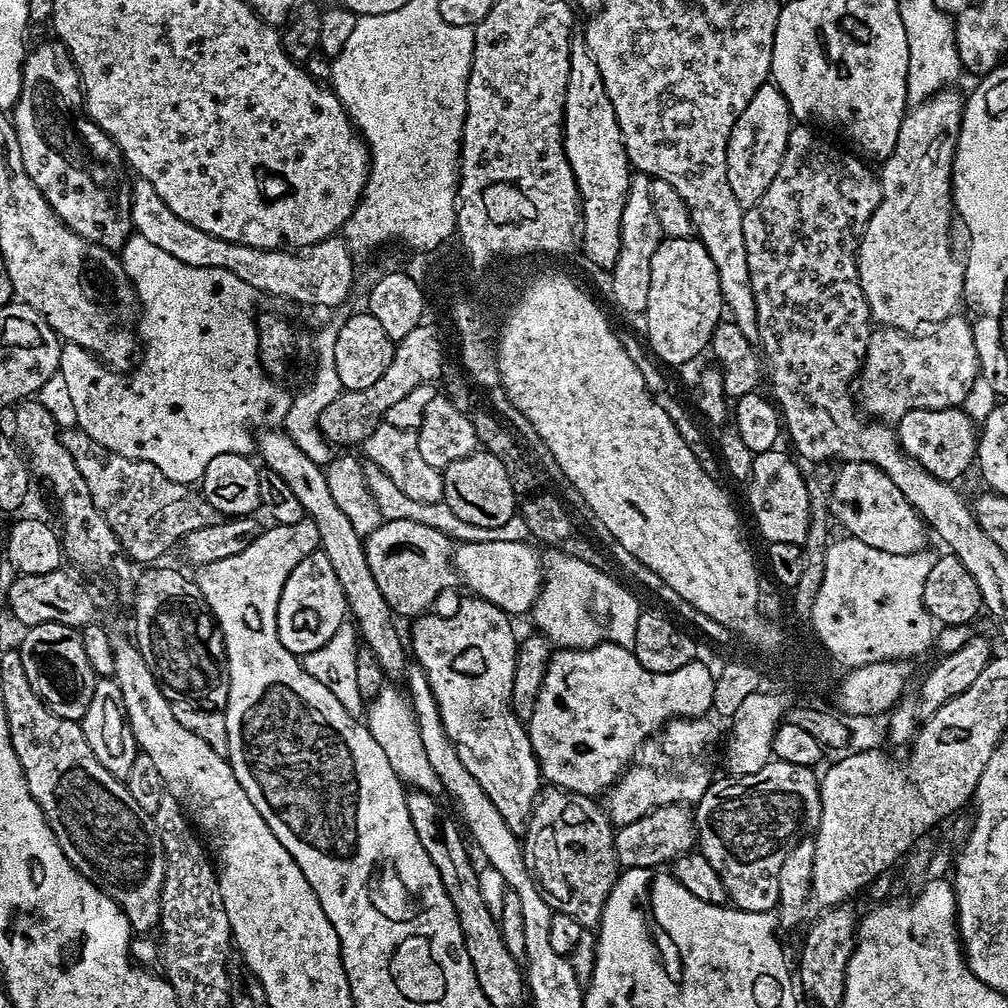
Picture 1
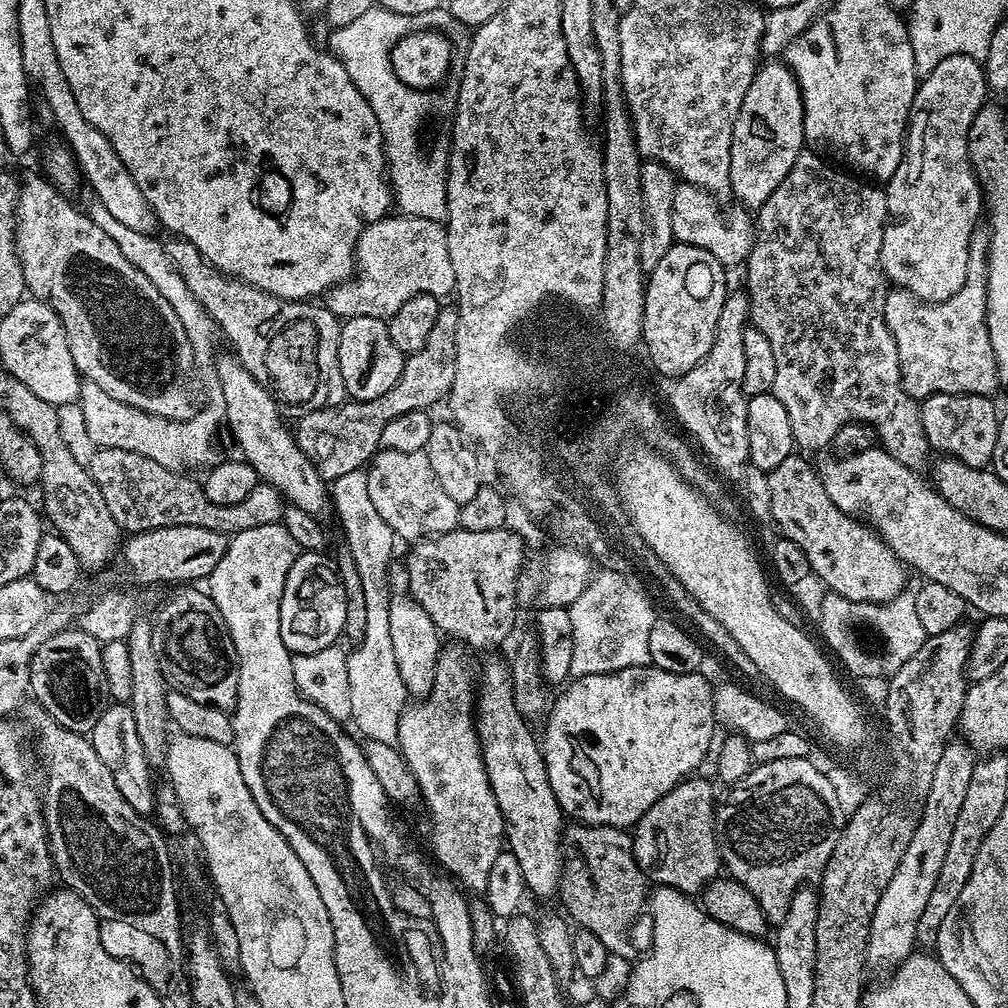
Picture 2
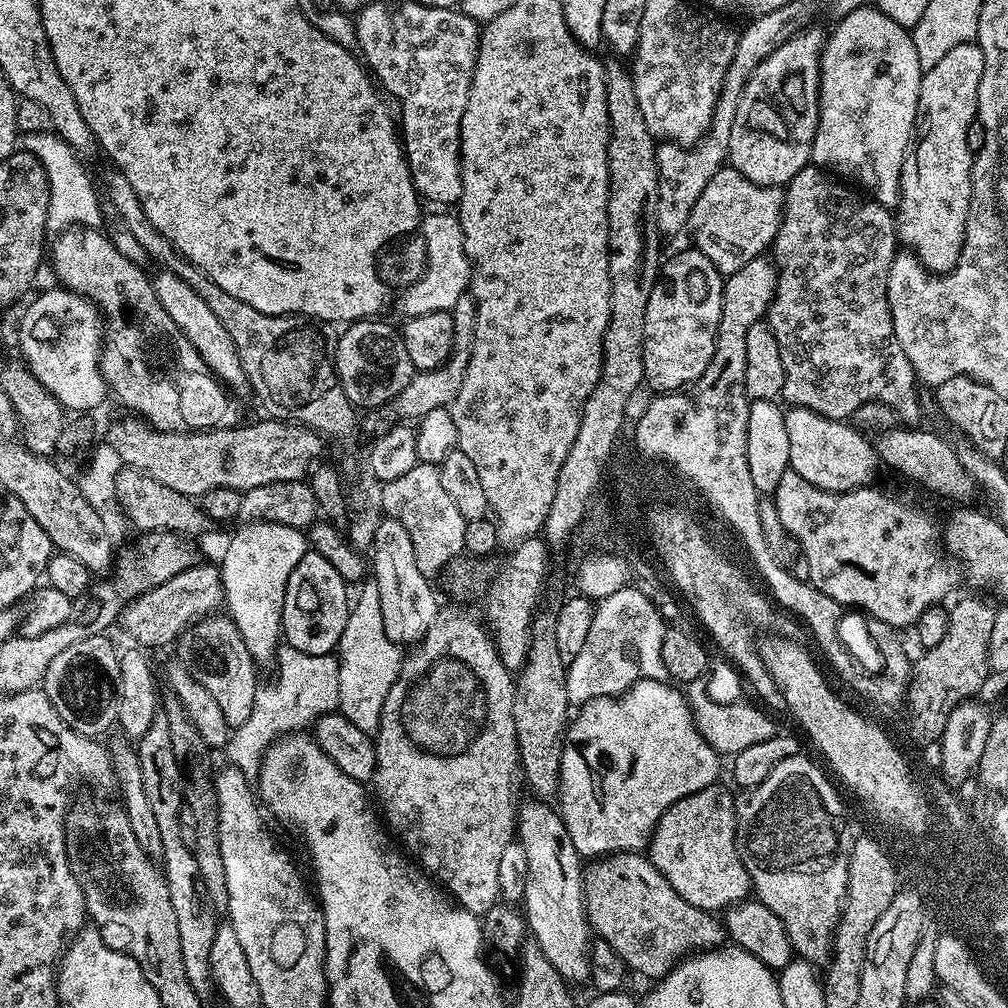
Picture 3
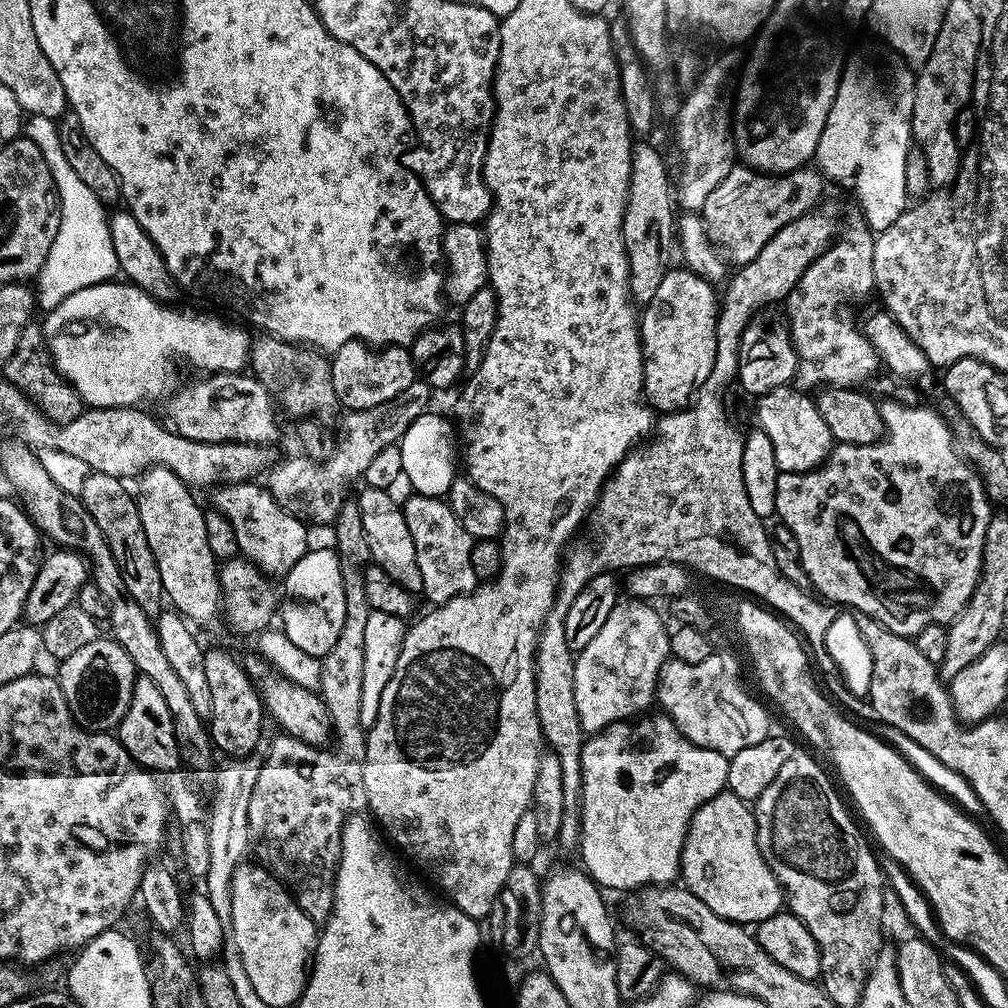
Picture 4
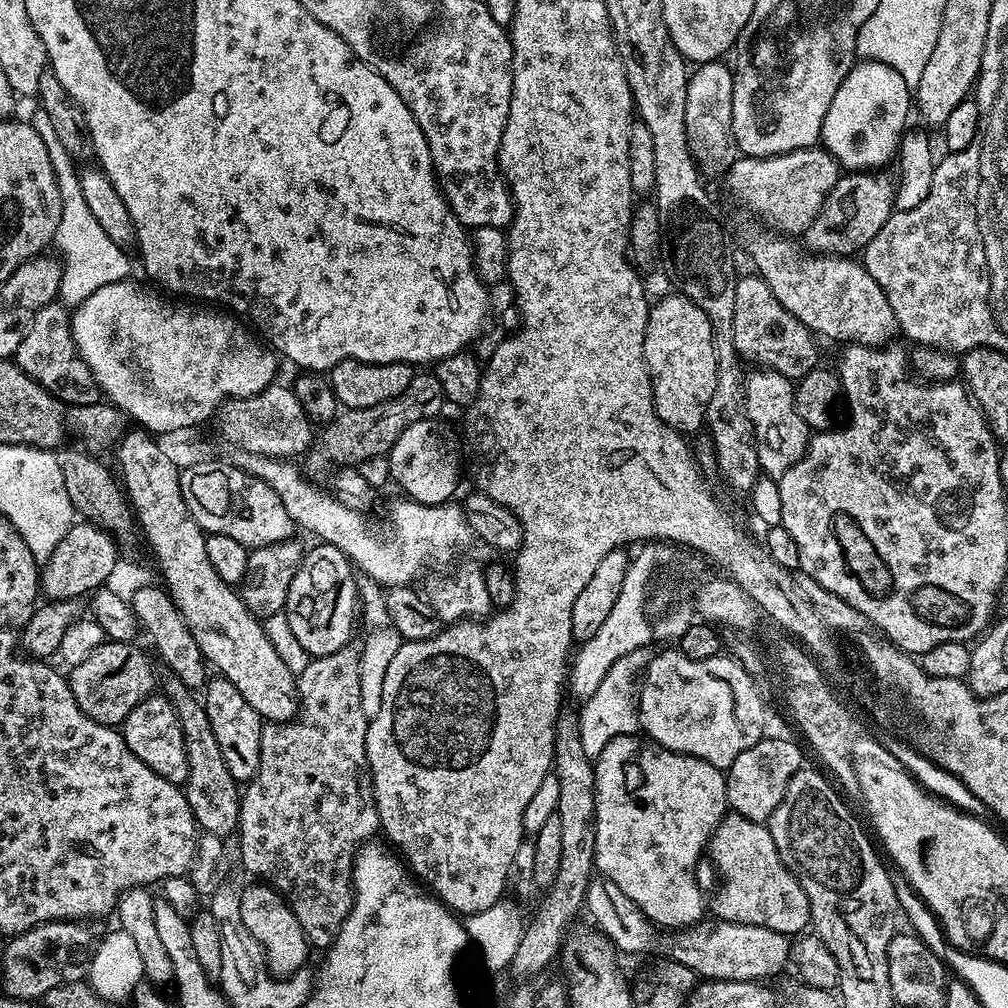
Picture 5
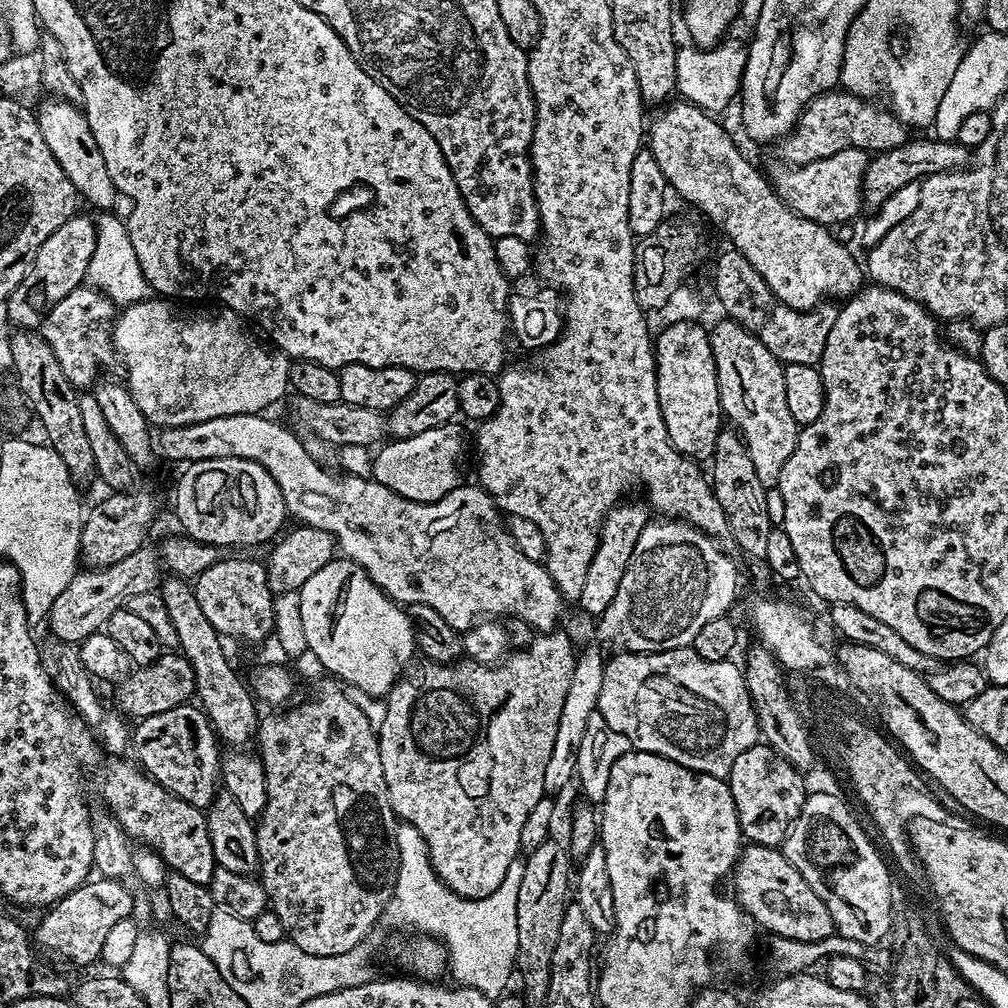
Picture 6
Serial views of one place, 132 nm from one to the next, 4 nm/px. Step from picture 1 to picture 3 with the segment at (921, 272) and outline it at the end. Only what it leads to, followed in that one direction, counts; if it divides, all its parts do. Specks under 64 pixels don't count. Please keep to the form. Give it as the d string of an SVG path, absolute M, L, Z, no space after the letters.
M959 44L954 46L948 54L943 55L938 61L938 66L927 69L920 78L920 93L918 94L918 110L916 111L916 127L914 129L914 139L909 147L908 153L904 155L902 162L902 178L900 179L900 203L894 209L894 219L896 222L896 234L899 243L907 251L913 252L920 263L933 274L943 274L951 270L956 265L956 260L960 257L960 250L964 245L964 227L970 208L970 182L972 181L972 158L974 155L973 145L968 145L968 127L974 124L977 119L976 103L978 102L978 82L982 82L982 50L979 44Z

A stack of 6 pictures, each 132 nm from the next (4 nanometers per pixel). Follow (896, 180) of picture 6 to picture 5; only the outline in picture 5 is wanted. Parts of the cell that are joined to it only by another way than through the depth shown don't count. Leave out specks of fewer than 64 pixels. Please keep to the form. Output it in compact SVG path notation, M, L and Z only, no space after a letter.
M852 170L841 175L834 190L830 190L818 218L814 218L803 232L803 243L811 251L826 256L855 257L863 253L874 234L886 226L896 202L896 184L886 173L884 170Z

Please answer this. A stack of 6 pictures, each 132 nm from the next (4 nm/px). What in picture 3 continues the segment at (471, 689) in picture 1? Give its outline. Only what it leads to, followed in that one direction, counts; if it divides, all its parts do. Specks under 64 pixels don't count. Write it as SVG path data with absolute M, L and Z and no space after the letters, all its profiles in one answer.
M529 799L525 804L523 801L519 805L516 814L516 836L522 849L526 850L527 857L522 911L528 922L528 931L531 939L535 940L538 946L542 946L546 958L550 958L554 970L558 970L560 977L569 982L575 982L575 980L584 982L589 979L590 925L584 909L582 857L574 850L574 842L570 842L570 834L566 830L564 819L561 818L559 811L543 799Z

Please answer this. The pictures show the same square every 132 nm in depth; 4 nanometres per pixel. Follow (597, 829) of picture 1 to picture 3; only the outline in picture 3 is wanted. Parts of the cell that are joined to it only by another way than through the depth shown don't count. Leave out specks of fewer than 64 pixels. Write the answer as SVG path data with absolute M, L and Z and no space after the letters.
M613 852L611 856L601 856L589 864L592 865L584 868L584 909L588 923L599 939L614 948L614 953L618 954L628 970L636 971L640 976L649 976L652 982L659 982L693 950L715 950L725 943L723 923L713 913L690 906L690 902L686 902L686 898L682 898L670 882L666 882L647 855Z

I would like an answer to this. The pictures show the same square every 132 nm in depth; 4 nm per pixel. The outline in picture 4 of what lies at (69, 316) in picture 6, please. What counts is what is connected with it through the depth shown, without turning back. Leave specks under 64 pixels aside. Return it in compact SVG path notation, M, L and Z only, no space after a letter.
M29 322L22 330L22 338L18 338L18 346L14 346L14 354L10 354L10 362L2 370L2 375L20 390L24 396L34 401L46 414L46 418L55 424L74 422L74 418L81 416L86 405L84 399L74 390L74 386L56 369L48 344L44 341L44 330L39 323Z

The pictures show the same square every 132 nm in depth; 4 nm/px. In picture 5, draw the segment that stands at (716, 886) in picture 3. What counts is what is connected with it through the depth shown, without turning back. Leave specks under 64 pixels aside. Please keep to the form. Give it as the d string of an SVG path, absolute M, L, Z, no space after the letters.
M729 811L714 830L710 856L711 852L712 860L720 871L720 889L710 900L710 912L715 919L766 926L789 938L809 927L812 915L806 890L802 890L798 878L782 862L767 823L758 824L742 818L742 814Z

